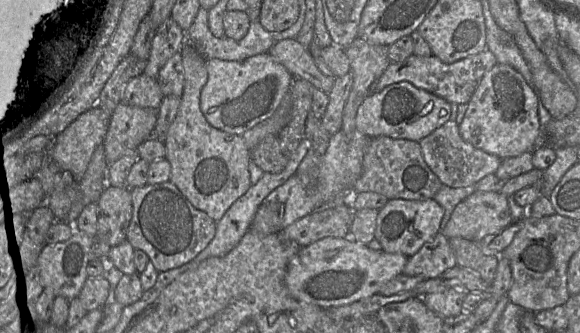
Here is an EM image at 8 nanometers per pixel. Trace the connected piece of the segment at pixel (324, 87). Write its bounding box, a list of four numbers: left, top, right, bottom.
[268,38,336,93]

